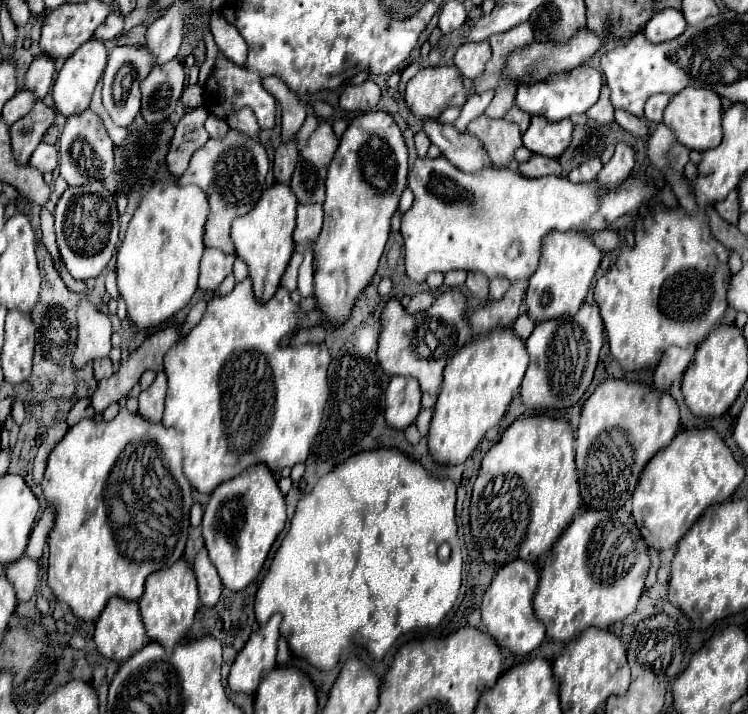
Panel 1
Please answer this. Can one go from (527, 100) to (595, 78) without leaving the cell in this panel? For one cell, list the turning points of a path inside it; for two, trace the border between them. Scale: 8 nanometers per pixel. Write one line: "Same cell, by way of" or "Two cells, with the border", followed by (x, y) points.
Same cell, by way of (551, 95), (565, 104)

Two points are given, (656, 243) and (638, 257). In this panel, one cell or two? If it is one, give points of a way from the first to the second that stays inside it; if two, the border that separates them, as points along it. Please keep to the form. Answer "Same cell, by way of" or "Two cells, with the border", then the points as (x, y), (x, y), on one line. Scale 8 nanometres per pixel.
Same cell, by way of (647, 252)

